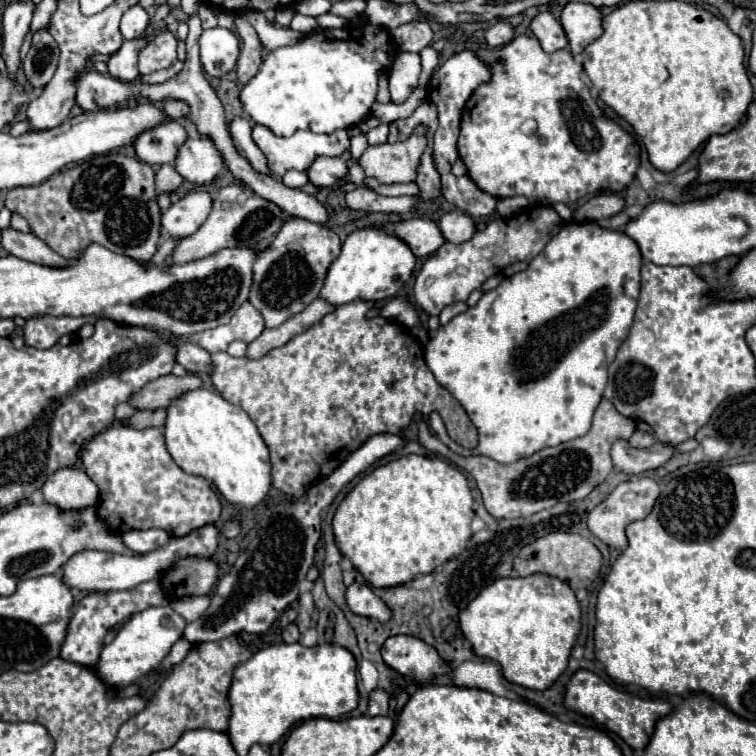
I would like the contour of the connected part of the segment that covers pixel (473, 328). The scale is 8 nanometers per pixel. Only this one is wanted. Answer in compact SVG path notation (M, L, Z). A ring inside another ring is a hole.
M568 223L560 229L560 233L556 237L552 237L552 241L544 247L544 251L536 259L530 261L530 265L524 271L504 279L496 289L486 291L474 307L468 307L468 311L454 317L448 325L440 327L436 331L436 335L432 335L432 339L426 343L426 363L432 369L436 381L444 389L448 389L462 403L462 407L466 409L468 417L472 419L472 423L476 425L476 429L480 433L480 445L476 449L464 449L458 443L452 443L440 415L430 413L428 425L432 427L436 437L446 447L450 447L454 453L486 455L486 457L490 457L494 461L500 461L500 463L514 463L516 459L528 457L528 455L532 455L540 449L556 447L560 443L566 443L568 439L576 439L580 435L586 435L590 425L592 425L592 415L594 415L598 403L602 401L602 393L604 393L606 383L608 383L608 367L610 367L612 359L616 357L618 347L626 339L626 335L630 331L630 325L632 325L632 319L634 319L634 309L636 309L638 291L640 291L640 267L642 267L640 249L636 247L636 243L632 243L632 239L628 239L626 235L620 235L620 231L602 229L594 223Z

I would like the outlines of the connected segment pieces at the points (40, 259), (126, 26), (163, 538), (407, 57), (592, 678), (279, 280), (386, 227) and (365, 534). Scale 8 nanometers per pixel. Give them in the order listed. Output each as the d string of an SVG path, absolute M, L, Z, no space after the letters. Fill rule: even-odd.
M4 229L2 231L2 247L24 261L38 263L38 265L50 265L50 267L66 267L68 261L54 253L42 239L36 235L24 235L16 229Z
M134 5L130 7L128 11L124 11L122 19L120 19L120 31L122 31L122 37L124 39L136 39L140 35L146 33L146 27L148 27L148 13L140 7L140 5Z
M132 529L124 533L124 543L134 553L146 553L156 547L162 547L164 543L168 543L168 539L170 535L164 529L146 529L146 531Z
M398 53L390 69L390 95L394 103L404 103L418 85L420 55Z
M580 669L572 675L572 679L566 685L566 695L564 695L564 705L572 711L578 711L586 717L592 717L598 725L608 729L610 733L622 737L632 749L644 749L654 733L656 723L672 713L672 705L662 699L640 699L630 693L624 693L610 683L606 683L602 677L598 677L592 671Z
M292 217L284 223L270 247L258 255L250 287L250 303L262 313L268 329L300 313L318 297L324 275L336 255L340 255L340 239L332 229L300 217Z
M408 219L398 223L376 223L376 229L382 229L388 235L396 235L402 239L416 257L428 257L440 249L444 237L440 229L430 219Z
M406 455L388 465L376 467L344 497L332 521L336 545L372 587L386 589L406 585L414 581L416 575L428 575L436 571L442 563L450 561L466 549L466 543L472 537L472 503L474 499L468 487L468 479L454 465L440 457Z

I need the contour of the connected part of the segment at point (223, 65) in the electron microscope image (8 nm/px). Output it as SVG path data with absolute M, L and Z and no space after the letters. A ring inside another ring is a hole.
M224 27L204 29L200 35L200 61L208 75L222 77L234 69L240 53L236 33Z

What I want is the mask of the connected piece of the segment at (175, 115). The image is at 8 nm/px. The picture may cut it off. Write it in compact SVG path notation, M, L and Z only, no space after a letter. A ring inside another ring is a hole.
M168 99L168 103L164 103L164 115L170 117L172 121L182 121L182 119L190 117L190 111L188 111L186 103L176 103L176 101Z

